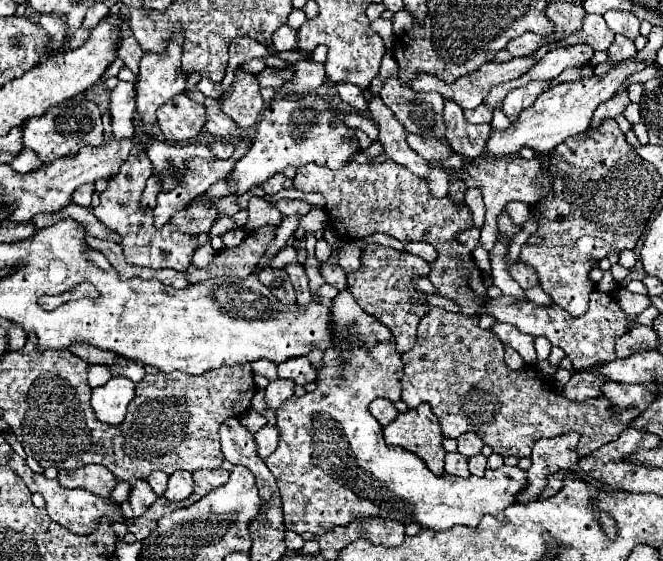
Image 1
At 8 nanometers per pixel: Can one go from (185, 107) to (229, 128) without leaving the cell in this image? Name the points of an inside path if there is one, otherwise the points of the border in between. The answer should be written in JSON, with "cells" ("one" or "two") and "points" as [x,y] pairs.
{"cells":"two","points":[[187,94],[195,102],[199,102],[199,104],[204,104],[206,110],[206,124],[204,127],[205,132]]}

